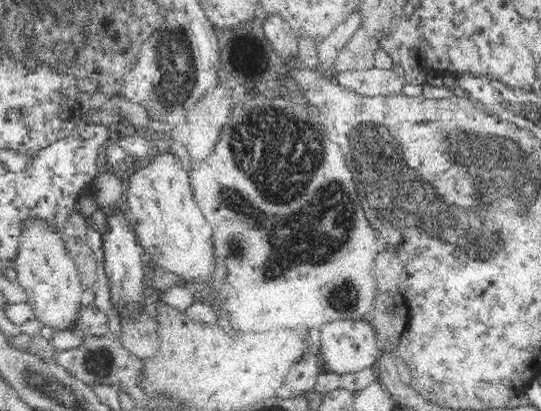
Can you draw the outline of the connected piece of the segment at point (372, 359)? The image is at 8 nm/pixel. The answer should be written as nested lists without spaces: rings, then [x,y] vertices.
[[[366,320],[359,321],[333,321],[323,324],[317,330],[316,343],[319,343],[319,349],[315,351],[323,359],[326,379],[333,378],[336,375],[344,376],[346,373],[357,373],[363,369],[373,367],[377,361],[379,349],[374,336],[372,327]]]

